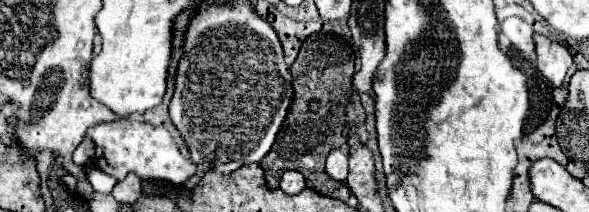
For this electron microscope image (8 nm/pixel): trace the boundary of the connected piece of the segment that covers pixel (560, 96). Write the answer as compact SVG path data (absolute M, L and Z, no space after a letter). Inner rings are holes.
M509 49L507 55L511 57L511 63L517 65L527 77L529 77L529 97L531 97L531 109L529 117L525 121L525 131L523 135L531 133L537 125L545 123L549 125L553 121L553 131L555 131L555 119L559 115L561 105L565 103L565 93L567 93L567 81L569 75L565 77L565 83L561 87L551 87L543 75L533 67L531 61L523 59L523 55L517 49ZM559 91L559 93L557 93Z

